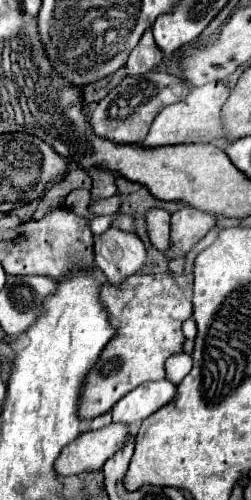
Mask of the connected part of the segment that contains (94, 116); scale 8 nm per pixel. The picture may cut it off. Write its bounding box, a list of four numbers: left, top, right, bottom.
[90,72,188,144]

